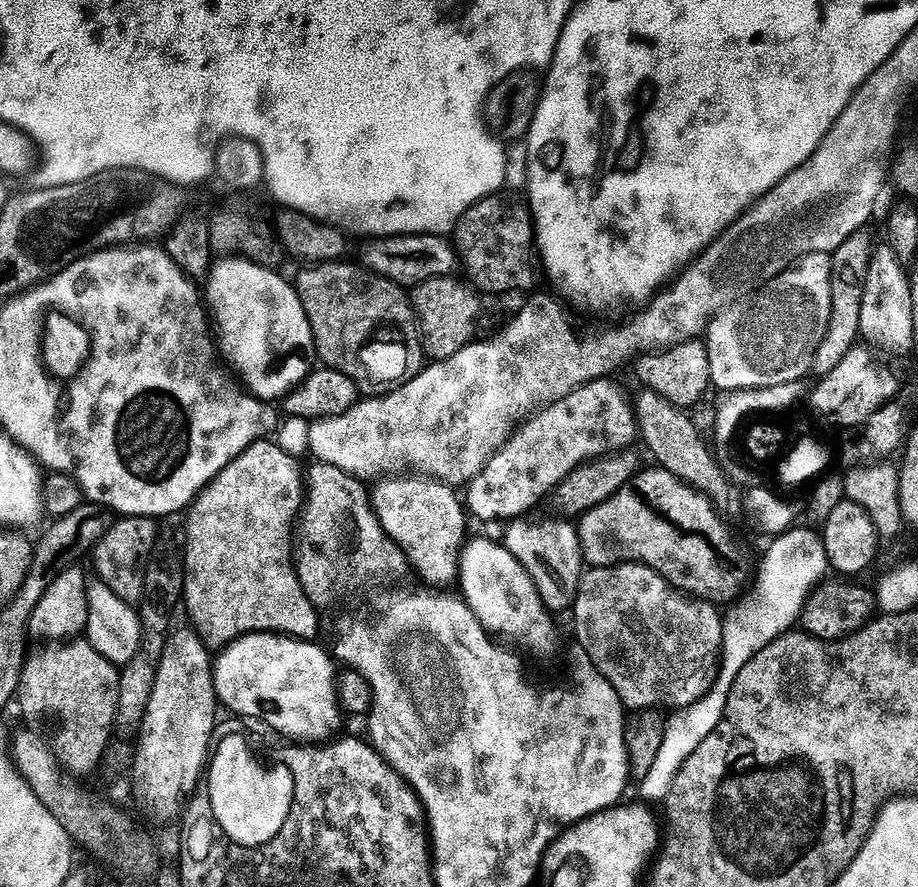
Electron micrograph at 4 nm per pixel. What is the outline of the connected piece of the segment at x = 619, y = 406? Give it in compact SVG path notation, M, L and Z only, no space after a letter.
M612 378L591 381L574 390L572 394L567 394L560 402L554 402L553 405L540 409L531 418L524 420L504 447L491 457L485 468L467 485L467 511L480 520L512 522L517 518L524 518L531 508L538 507L540 503L543 505L576 468L631 449L638 440L636 409L633 401L628 401L627 394L614 381Z

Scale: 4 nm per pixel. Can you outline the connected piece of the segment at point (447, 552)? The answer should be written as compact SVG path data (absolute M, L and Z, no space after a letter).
M384 482L377 492L371 493L372 509L376 512L382 530L397 544L408 559L409 565L425 580L425 585L437 589L447 589L447 584L455 585L460 571L460 554L464 550L468 532L468 520L465 505L455 496L451 487L439 482L416 482L420 484L400 484L404 482Z

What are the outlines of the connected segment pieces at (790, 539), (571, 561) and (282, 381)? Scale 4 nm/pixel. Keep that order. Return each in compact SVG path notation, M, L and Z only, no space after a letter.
M794 526L772 540L773 543L769 546L760 568L758 566L753 586L732 606L734 608L727 609L729 612L725 613L721 621L723 646L720 671L717 673L715 684L710 691L701 695L698 702L679 711L680 720L672 718L667 721L662 748L648 776L639 785L645 801L662 802L667 799L682 766L694 754L694 750L721 724L726 704L729 702L730 690L733 689L743 667L750 662L754 654L760 653L770 642L784 636L799 623L804 607L814 592L812 590L826 572L829 573L826 548L821 535L817 531L814 533L808 528L800 527Z
M551 519L550 524L526 525L516 522L502 537L503 543L522 562L530 578L538 586L540 596L549 609L571 609L576 602L576 592L580 589L580 578L586 568L584 551L580 548L580 533L575 523L565 519Z
M224 258L206 277L206 285L208 284L206 304L211 311L212 308L216 311L214 332L218 337L219 351L227 363L229 360L230 363L236 364L235 375L242 381L243 387L257 400L265 402L273 402L272 400L276 399L279 401L287 396L296 385L312 375L314 371L312 360L317 359L314 334L306 318L306 310L302 306L300 296L296 293L295 287L289 281L287 284L280 276L282 275L279 271L253 264L251 260Z

